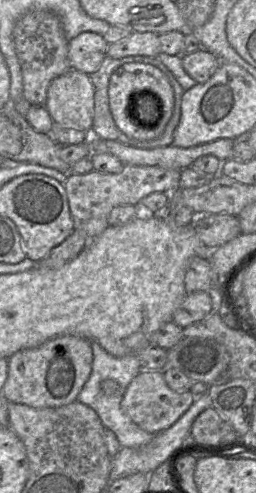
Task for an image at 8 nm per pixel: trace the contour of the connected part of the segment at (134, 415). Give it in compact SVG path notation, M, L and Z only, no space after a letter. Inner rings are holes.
M141 370L127 386L121 409L141 429L157 434L170 428L193 404L196 397L186 391L178 393L166 383L162 371Z

